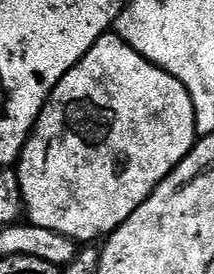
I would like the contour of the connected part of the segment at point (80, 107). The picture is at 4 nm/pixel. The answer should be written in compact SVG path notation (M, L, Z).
M117 34L101 36L94 45L60 78L60 82L52 90L52 94L46 99L42 113L38 115L38 121L34 123L30 137L26 139L26 145L22 147L22 154L18 157L16 173L22 191L22 203L24 205L24 216L29 223L36 226L44 226L44 230L56 230L56 234L64 234L69 240L75 242L94 242L97 236L109 237L123 222L140 207L147 198L154 193L158 184L171 172L175 166L183 160L190 151L194 149L198 131L196 130L196 114L192 106L192 98L188 90L172 74L168 74L160 66L148 62L128 42L124 42Z

